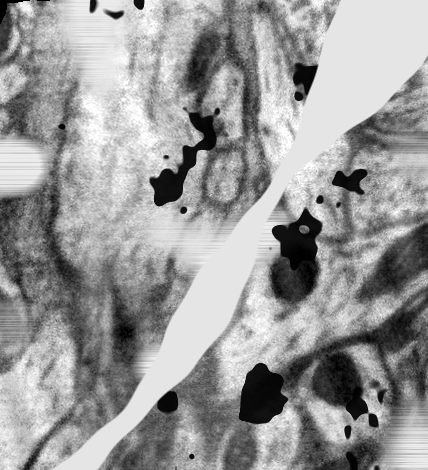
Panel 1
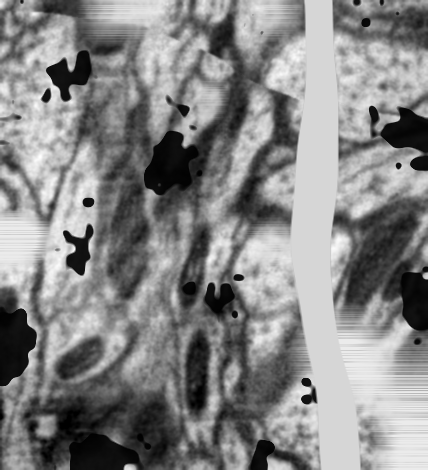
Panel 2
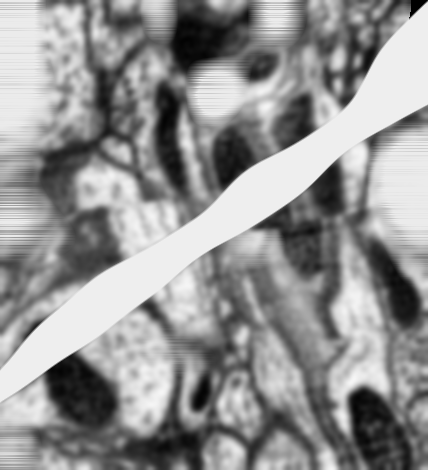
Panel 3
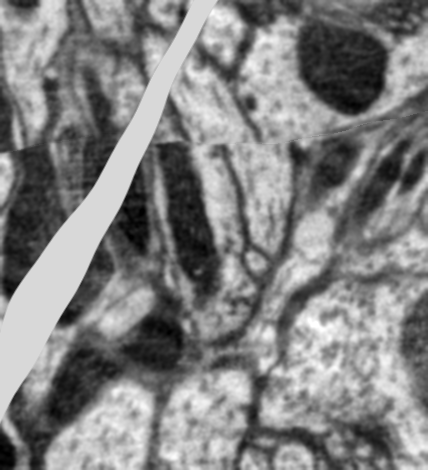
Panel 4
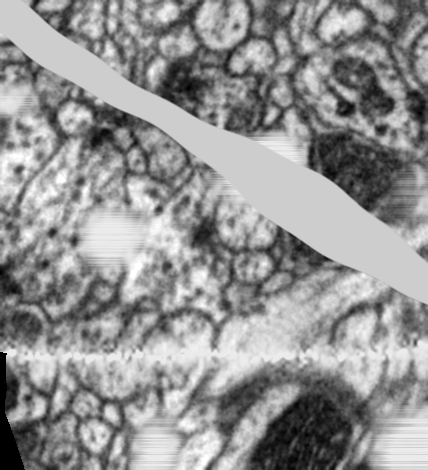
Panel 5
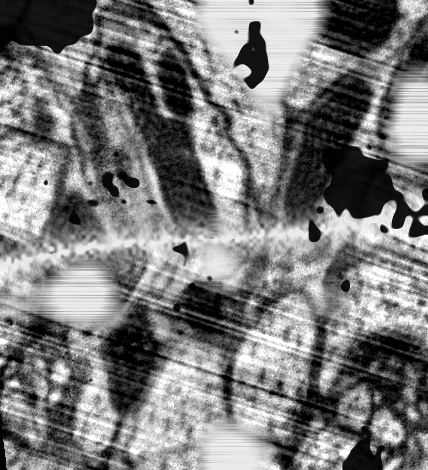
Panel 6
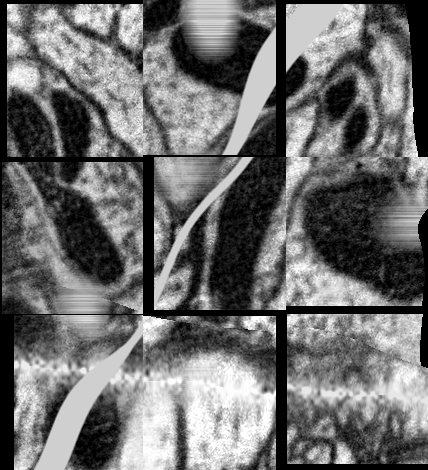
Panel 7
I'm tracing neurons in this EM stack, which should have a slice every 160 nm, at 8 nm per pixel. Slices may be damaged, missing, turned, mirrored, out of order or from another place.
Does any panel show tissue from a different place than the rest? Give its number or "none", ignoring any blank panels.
5

